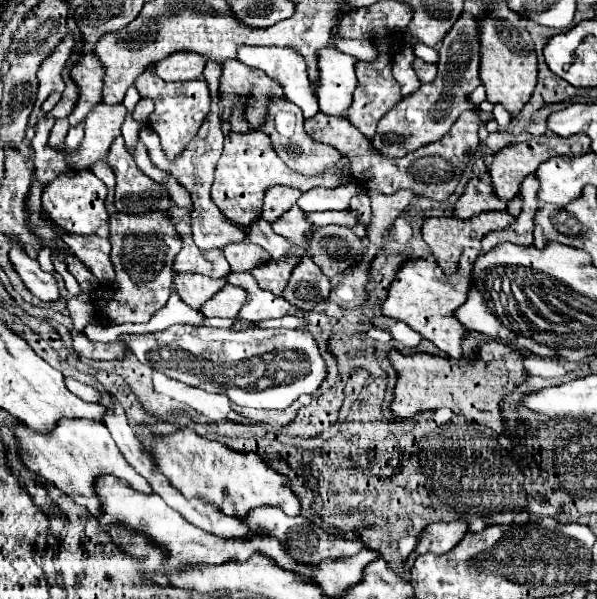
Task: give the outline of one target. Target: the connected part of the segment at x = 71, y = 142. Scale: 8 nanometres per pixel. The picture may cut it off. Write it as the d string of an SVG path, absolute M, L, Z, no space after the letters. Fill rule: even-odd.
M79 125L79 127L71 127L69 129L69 133L67 133L67 137L65 137L65 153L69 155L73 155L73 153L77 153L77 145L83 141L83 125Z

